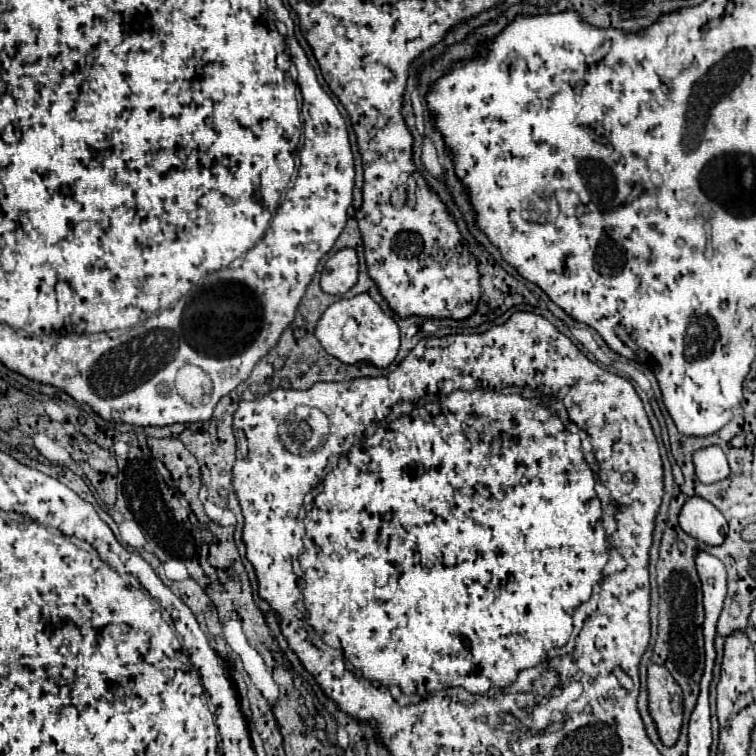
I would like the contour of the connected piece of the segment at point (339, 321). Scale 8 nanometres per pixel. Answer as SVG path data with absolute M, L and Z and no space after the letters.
M358 294L354 298L336 300L320 318L316 326L316 338L322 348L344 364L366 362L376 368L388 368L400 348L398 324L374 302L368 294Z

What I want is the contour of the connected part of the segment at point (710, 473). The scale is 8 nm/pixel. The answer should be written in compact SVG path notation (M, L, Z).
M706 446L692 454L692 462L696 468L696 476L704 484L712 484L718 480L724 480L730 474L726 454L720 446Z

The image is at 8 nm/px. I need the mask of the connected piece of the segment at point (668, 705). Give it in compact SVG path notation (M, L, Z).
M648 666L648 710L664 746L674 746L682 726L682 690L664 666Z

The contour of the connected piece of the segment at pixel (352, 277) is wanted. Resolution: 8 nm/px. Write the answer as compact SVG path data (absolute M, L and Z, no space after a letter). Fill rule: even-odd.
M344 248L336 252L326 262L326 272L322 272L320 286L326 294L346 294L358 280L358 256L354 248Z

